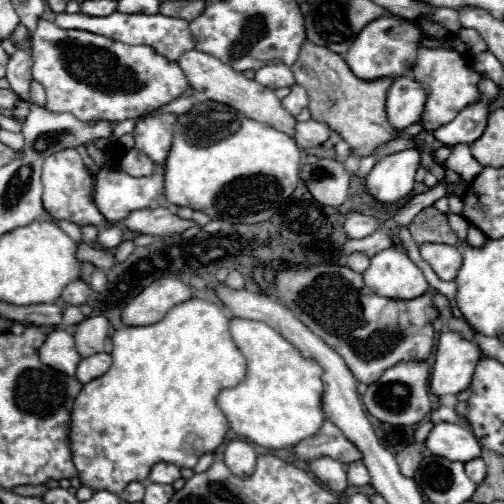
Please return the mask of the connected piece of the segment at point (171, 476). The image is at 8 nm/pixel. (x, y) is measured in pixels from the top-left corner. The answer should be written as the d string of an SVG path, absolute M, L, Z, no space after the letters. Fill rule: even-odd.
M167 462L155 464L153 470L151 470L151 474L149 474L149 480L151 482L159 482L159 484L173 484L179 478L181 478L179 468L173 466L173 464L167 464Z

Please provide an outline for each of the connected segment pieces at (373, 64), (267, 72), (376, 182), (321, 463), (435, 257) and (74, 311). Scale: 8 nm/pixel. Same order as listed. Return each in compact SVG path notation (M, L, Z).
M381 16L367 24L351 48L343 54L343 60L353 70L353 74L361 80L375 80L383 76L401 76L415 62L417 48L421 44L421 28L415 24L407 24L395 16Z
M267 64L267 66L259 68L255 72L255 82L263 84L263 86L267 86L271 90L277 90L277 88L295 84L293 74L291 74L291 68L285 66L285 64Z
M405 148L381 158L367 174L367 190L379 202L397 202L413 190L415 172L421 166L421 148Z
M319 458L319 460L313 460L309 466L311 466L311 470L315 472L315 476L317 476L331 492L343 496L343 492L347 490L347 474L345 474L341 462L331 460L331 458Z
M423 244L419 246L421 258L435 270L441 280L455 280L463 264L461 252L449 244Z
M67 306L63 310L63 324L61 326L73 326L73 324L79 324L85 316L81 314L81 310L77 306Z

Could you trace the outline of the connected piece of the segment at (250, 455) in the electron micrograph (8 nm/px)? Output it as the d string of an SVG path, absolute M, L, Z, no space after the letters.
M231 440L225 448L225 464L239 478L251 476L251 472L255 468L255 460L257 460L255 448L253 448L253 444L249 444L245 440Z

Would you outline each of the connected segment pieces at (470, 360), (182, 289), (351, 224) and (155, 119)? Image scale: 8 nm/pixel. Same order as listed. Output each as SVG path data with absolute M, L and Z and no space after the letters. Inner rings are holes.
M445 330L437 342L435 366L429 384L431 392L441 398L469 388L477 360L479 348L475 342L463 340L459 334Z
M159 278L151 282L135 300L131 300L121 314L127 326L147 326L163 320L175 306L191 300L191 288L177 278Z
M351 210L351 212L345 214L343 228L345 228L349 238L365 238L371 232L377 230L377 220L373 216L367 216L367 214Z
M173 114L165 116L145 116L139 120L135 126L135 148L147 154L153 162L163 164L169 148L171 148L171 138L173 138Z

